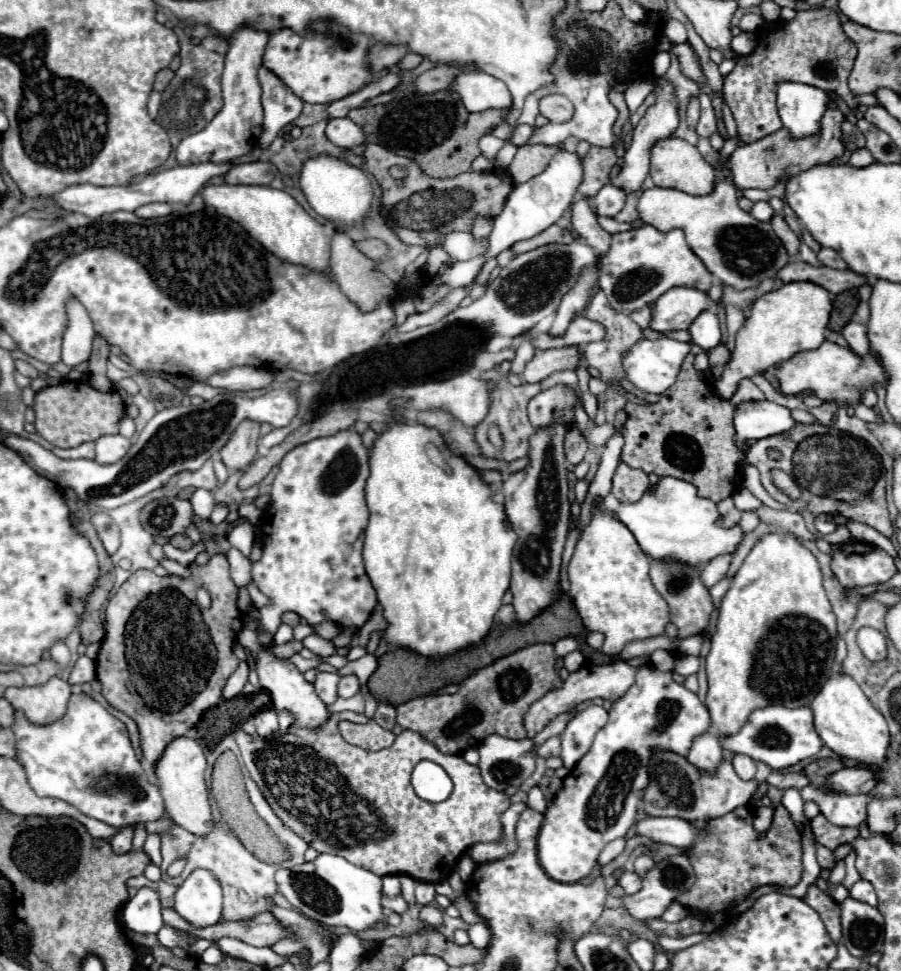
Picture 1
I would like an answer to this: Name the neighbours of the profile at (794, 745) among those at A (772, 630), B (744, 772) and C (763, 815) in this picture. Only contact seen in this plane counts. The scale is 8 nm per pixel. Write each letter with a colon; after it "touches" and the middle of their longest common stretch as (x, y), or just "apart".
A: touches (764, 708)
B: touches (747, 756)
C: apart

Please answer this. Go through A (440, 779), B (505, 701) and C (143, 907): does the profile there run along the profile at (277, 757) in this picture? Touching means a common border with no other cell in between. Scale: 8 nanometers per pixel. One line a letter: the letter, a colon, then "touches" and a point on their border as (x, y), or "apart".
A: touches (445, 773)
B: touches (430, 743)
C: apart

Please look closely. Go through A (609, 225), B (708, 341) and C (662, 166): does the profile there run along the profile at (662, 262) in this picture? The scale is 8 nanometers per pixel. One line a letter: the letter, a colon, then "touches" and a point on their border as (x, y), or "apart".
A: touches (621, 231)
B: apart
C: apart

